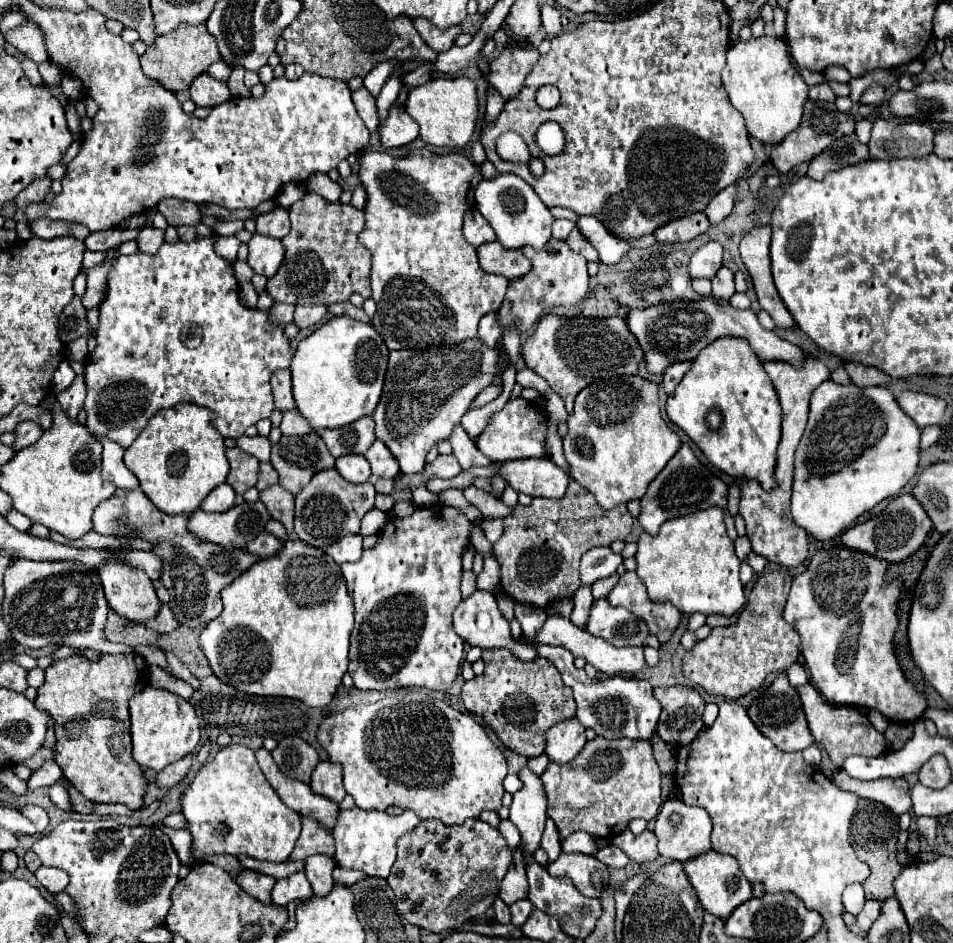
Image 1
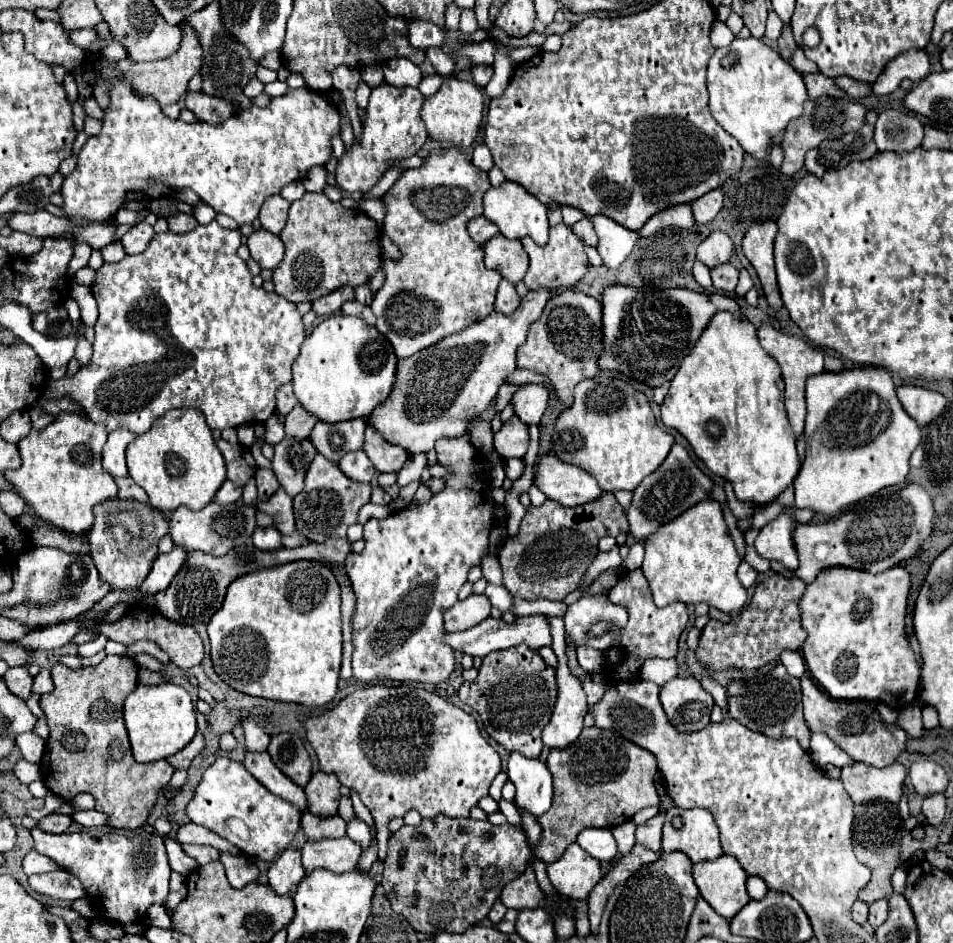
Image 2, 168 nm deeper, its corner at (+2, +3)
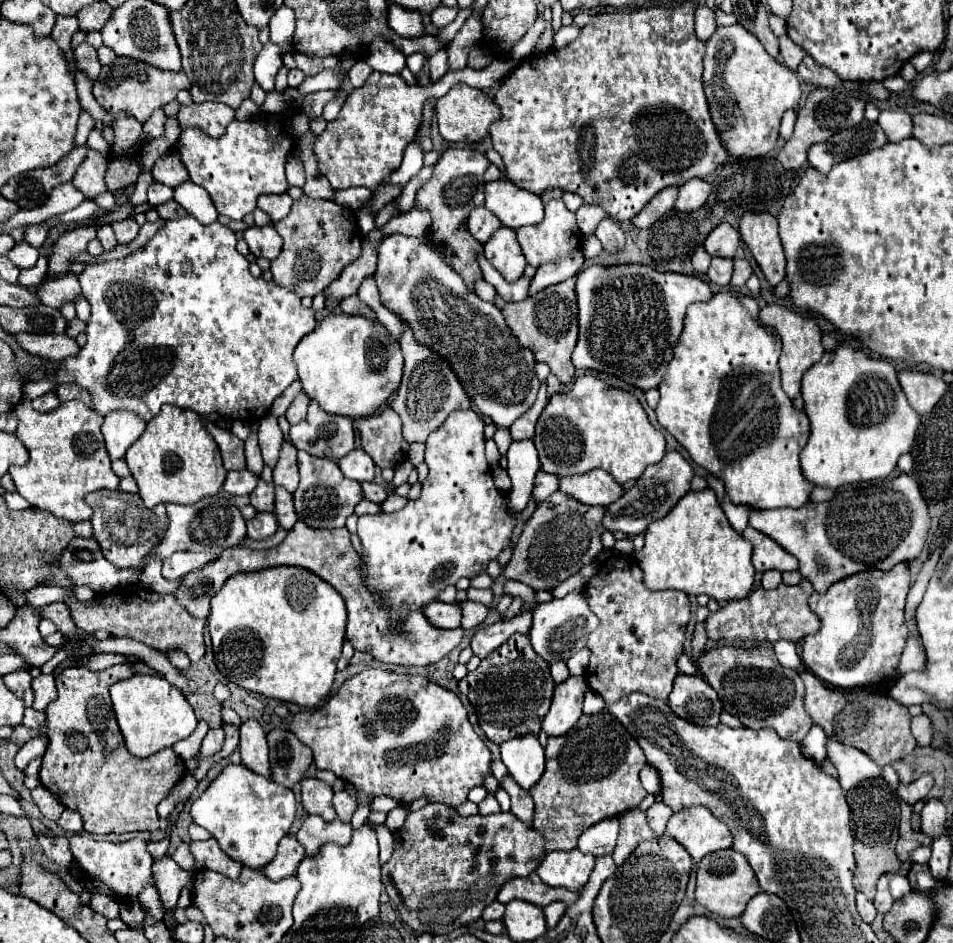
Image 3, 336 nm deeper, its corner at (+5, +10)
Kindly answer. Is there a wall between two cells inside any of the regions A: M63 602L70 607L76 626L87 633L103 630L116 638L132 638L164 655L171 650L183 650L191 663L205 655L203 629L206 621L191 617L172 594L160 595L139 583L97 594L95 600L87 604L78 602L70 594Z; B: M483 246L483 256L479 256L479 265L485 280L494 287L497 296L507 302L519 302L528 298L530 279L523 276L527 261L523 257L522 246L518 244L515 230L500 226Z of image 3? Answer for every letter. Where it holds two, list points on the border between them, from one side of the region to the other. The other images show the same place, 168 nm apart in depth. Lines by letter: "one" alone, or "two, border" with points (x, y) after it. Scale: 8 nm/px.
A: one
B: two, border (482, 256), (509, 281), (523, 276)

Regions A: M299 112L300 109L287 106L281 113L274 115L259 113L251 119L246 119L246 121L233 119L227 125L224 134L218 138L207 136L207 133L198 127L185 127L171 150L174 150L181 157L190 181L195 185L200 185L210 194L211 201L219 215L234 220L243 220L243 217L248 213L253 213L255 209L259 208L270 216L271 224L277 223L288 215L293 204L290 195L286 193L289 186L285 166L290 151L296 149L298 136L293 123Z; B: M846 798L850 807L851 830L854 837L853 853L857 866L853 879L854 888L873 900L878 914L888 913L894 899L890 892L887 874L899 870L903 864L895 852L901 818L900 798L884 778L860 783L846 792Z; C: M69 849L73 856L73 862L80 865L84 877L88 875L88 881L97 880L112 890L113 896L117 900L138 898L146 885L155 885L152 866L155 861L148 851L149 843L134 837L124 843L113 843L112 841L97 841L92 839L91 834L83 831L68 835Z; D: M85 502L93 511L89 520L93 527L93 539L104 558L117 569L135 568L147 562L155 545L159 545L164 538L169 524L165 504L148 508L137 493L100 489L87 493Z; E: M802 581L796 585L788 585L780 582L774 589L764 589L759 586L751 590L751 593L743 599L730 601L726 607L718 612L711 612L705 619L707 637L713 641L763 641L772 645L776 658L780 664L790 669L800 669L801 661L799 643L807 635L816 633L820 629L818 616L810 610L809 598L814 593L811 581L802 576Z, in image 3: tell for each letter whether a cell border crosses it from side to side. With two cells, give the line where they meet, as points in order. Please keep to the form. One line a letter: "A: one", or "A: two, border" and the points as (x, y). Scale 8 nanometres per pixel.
A: two, border (285, 192), (262, 193), (256, 200), (257, 207)
B: two, border (886, 874), (876, 882), (876, 892), (873, 899)
C: one
D: one
E: two, border (771, 644), (779, 638), (786, 638), (797, 644)

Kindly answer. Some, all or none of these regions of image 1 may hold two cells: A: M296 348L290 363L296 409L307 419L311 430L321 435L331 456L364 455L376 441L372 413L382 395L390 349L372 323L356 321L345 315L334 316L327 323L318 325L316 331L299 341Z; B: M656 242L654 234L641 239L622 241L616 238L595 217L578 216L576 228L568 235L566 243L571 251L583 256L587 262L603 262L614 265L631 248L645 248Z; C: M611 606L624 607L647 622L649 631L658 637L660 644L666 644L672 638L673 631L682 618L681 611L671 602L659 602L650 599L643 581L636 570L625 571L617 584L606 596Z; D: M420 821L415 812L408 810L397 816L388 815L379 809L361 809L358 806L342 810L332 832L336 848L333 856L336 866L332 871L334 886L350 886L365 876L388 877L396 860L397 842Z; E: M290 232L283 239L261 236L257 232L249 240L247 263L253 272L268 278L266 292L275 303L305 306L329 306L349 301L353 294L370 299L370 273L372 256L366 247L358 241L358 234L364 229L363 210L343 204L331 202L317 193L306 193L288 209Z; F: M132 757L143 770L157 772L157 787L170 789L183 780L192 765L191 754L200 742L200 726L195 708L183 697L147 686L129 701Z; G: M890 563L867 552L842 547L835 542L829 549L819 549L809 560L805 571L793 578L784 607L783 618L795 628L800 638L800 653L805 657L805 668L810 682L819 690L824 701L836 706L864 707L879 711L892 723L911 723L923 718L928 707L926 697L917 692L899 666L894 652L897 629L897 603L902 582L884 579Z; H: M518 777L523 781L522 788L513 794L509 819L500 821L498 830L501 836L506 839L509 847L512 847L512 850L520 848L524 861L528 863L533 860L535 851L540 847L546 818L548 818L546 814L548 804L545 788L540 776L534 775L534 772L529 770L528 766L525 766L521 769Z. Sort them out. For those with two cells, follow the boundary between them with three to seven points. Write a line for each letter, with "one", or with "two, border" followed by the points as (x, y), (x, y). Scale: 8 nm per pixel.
A: two, border (371, 416), (362, 416), (344, 426), (324, 429), (320, 434)
B: two, border (576, 228), (595, 249), (600, 261)
C: one
D: two, border (336, 866), (355, 869), (366, 875)
E: two, border (280, 240), (284, 248), (284, 254), (278, 268), (268, 278)
F: two, border (190, 754), (186, 754), (167, 764), (157, 772)
G: one
H: two, border (509, 818), (509, 821), (519, 833), (520, 847)

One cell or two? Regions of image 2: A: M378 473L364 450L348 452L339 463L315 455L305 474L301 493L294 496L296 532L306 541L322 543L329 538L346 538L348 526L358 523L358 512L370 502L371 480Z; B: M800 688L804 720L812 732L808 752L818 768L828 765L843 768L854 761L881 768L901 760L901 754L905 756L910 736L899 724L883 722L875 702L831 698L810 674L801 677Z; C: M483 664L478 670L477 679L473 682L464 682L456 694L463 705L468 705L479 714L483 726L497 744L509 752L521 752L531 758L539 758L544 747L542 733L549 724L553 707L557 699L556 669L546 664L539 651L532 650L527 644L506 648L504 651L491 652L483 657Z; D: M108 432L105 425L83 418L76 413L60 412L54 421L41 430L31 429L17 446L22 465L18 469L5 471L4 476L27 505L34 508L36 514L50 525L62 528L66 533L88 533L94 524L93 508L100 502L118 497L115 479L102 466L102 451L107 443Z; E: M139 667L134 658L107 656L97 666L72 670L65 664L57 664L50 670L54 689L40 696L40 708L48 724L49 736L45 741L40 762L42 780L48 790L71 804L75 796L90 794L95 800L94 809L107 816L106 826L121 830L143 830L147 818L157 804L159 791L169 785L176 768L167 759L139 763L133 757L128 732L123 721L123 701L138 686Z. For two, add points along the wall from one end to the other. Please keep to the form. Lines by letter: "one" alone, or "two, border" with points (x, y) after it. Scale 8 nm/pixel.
A: two, border (338, 463), (338, 467), (351, 479), (369, 483)
B: two, border (812, 733), (819, 731), (826, 733), (854, 760)
C: one
D: one
E: one

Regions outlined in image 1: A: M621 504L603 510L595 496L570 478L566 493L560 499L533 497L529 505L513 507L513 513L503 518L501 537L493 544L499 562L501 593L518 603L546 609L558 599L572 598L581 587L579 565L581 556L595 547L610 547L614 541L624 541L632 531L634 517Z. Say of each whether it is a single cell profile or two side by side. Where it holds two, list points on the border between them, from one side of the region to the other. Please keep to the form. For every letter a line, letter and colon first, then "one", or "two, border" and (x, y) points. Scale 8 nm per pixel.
A: one

